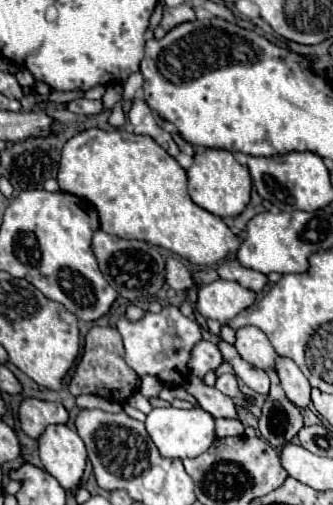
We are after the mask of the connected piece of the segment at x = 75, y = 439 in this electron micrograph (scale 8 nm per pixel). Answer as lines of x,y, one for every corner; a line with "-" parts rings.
63,424
47,426
39,438
39,456
45,470
65,488
81,484
87,466
87,450
77,432

